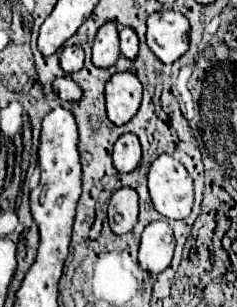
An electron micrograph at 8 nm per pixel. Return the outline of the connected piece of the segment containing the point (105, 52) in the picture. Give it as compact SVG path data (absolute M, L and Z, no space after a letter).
M104 23L92 45L92 63L100 69L112 67L120 57L118 31L114 23Z

